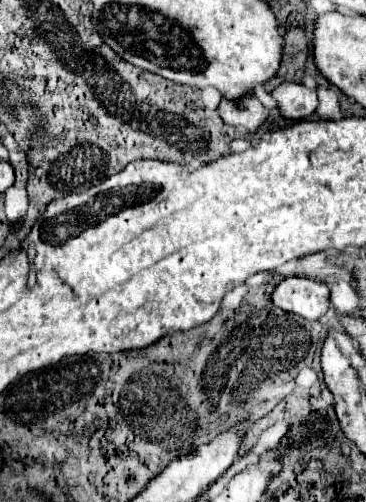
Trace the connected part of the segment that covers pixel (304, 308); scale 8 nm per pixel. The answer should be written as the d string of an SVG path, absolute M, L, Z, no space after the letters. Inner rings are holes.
M287 277L279 281L271 293L271 301L275 307L287 313L295 313L313 321L327 313L329 289L323 283L305 277Z

